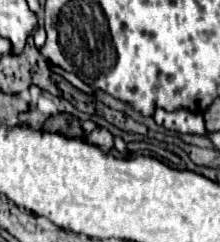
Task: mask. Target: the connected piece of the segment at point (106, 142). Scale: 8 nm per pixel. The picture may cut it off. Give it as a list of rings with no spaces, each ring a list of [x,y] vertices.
[[[96,128],[96,130],[92,130],[90,140],[92,140],[92,144],[102,146],[102,148],[106,148],[106,150],[110,150],[110,148],[114,146],[114,136],[112,136],[110,130],[106,130],[106,128]]]

